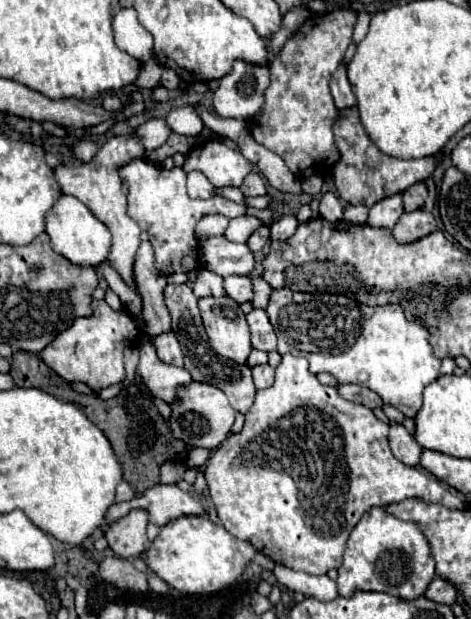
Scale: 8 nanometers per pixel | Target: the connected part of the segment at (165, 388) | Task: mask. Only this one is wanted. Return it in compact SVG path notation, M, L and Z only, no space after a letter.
M153 342L141 346L141 358L135 372L157 398L167 400L169 404L173 402L177 384L189 384L193 380L185 368L163 364L155 354Z

